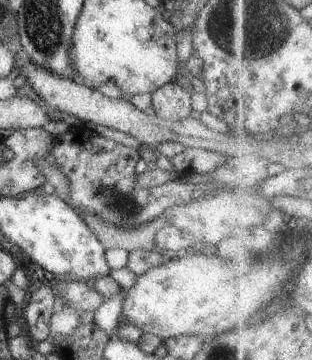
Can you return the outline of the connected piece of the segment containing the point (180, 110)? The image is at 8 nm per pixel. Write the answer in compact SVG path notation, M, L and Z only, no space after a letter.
M170 81L153 91L151 102L155 114L163 120L183 120L192 111L191 93L176 82Z

